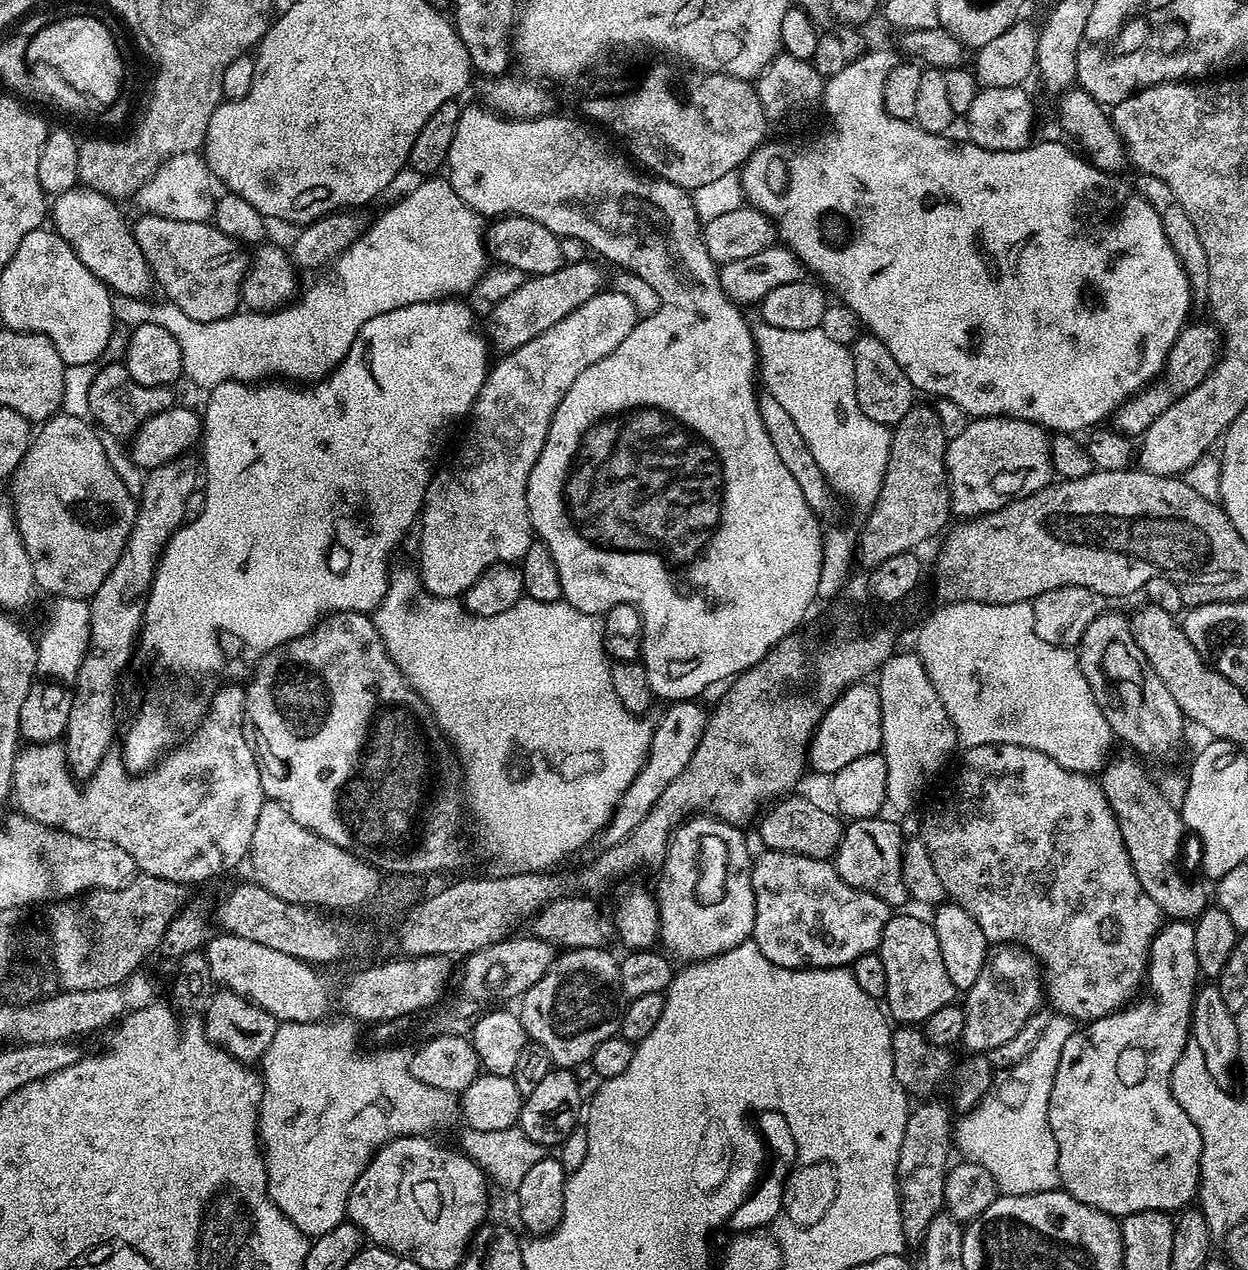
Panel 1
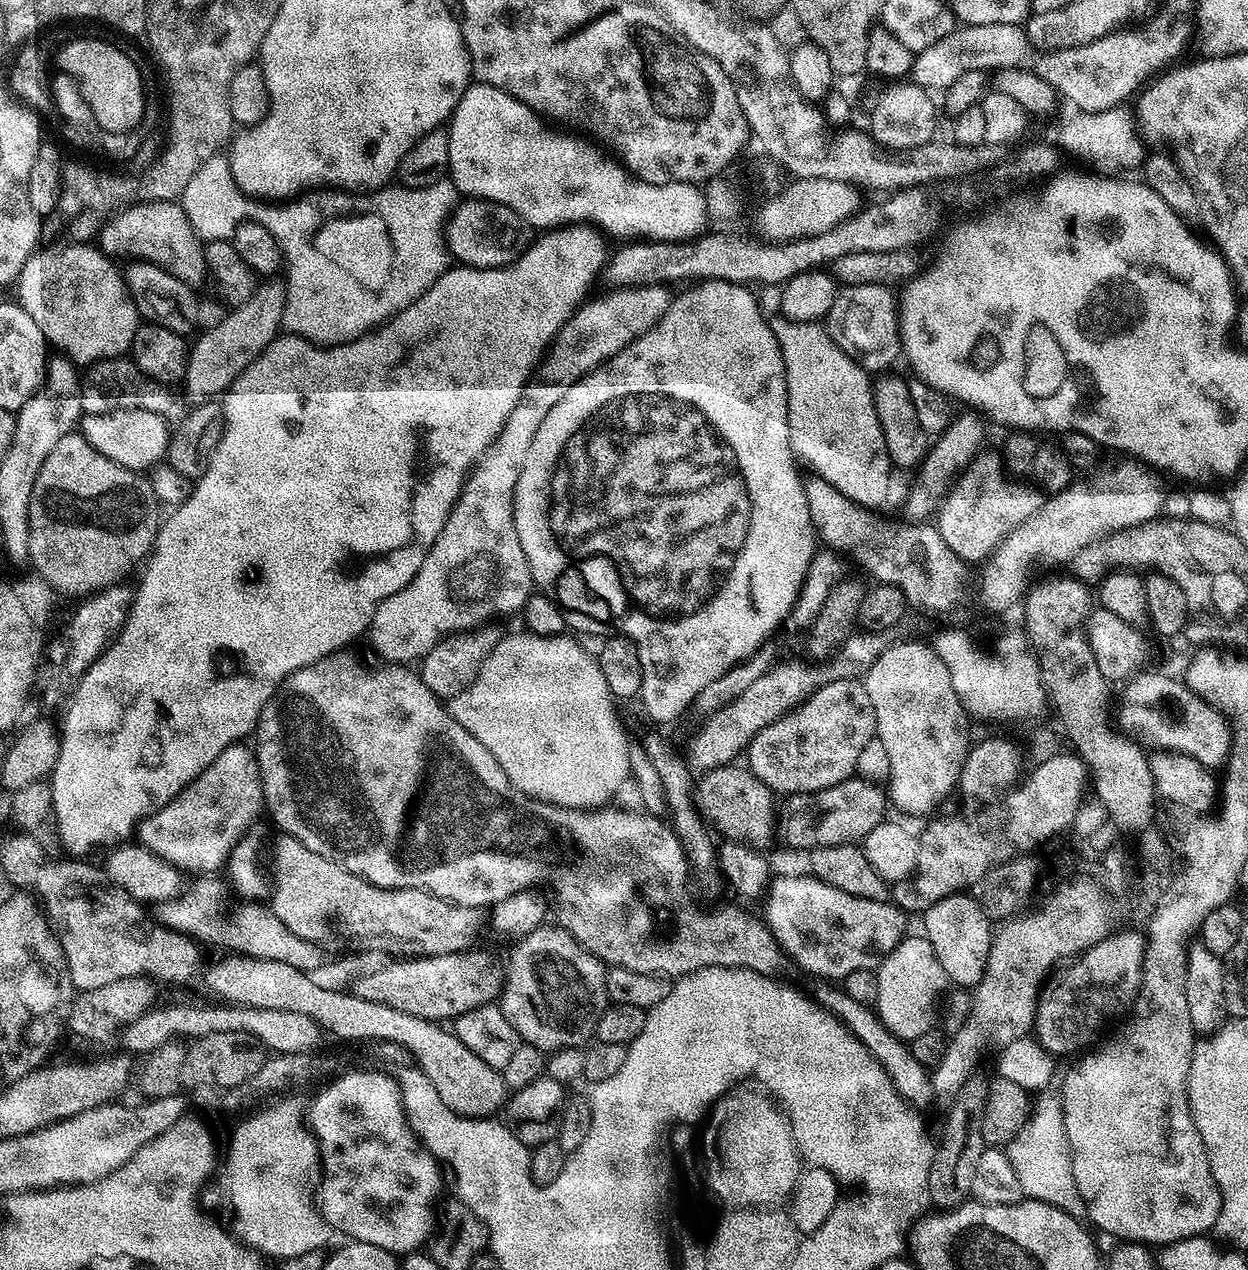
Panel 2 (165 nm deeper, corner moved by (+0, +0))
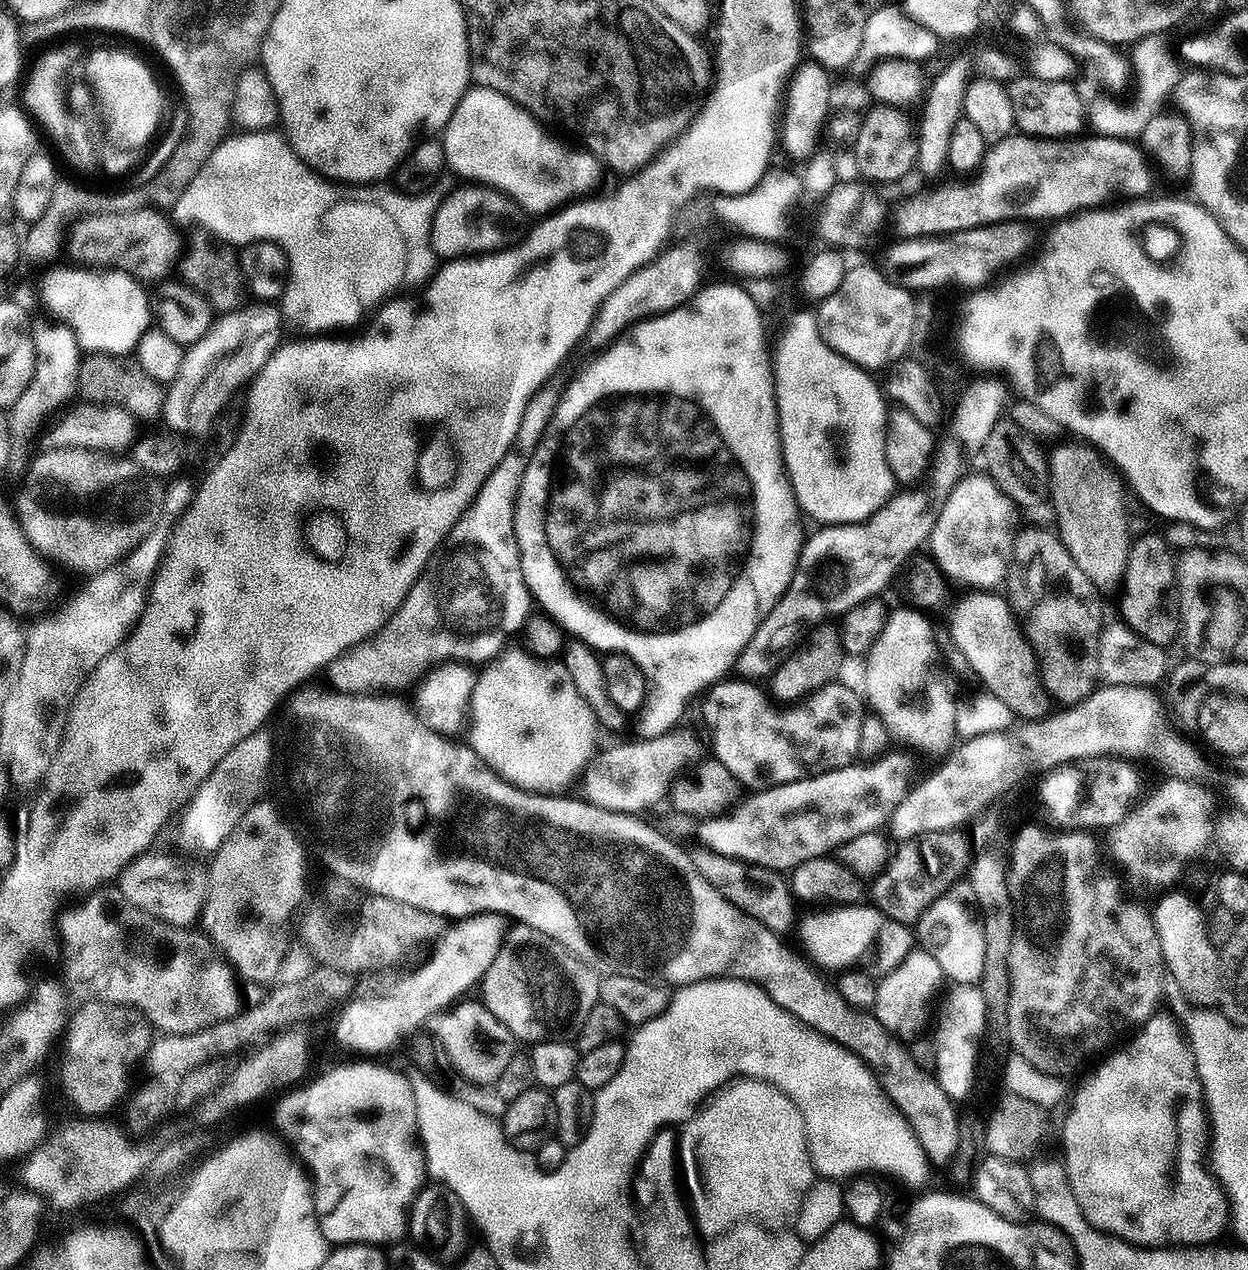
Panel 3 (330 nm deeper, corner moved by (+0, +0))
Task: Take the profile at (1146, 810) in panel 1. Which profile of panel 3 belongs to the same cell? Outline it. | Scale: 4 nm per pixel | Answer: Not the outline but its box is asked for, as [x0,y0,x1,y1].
[1006,527,1106,704]

